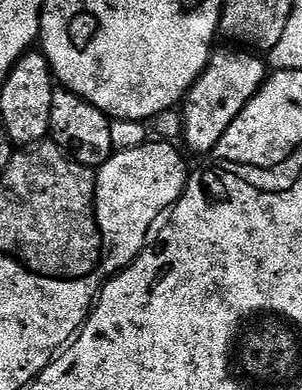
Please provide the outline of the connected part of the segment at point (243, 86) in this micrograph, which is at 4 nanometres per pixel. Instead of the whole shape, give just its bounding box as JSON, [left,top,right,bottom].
[180,49,267,157]

